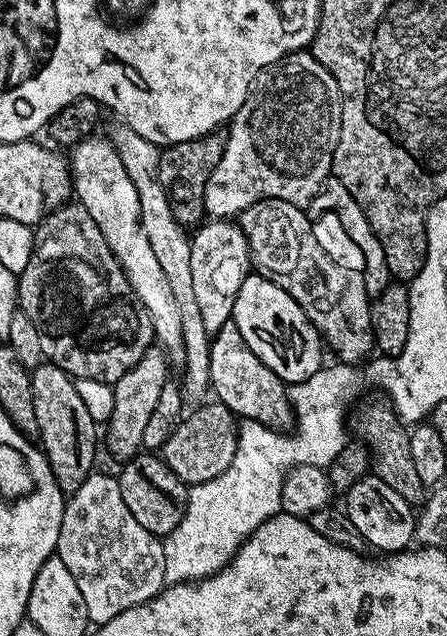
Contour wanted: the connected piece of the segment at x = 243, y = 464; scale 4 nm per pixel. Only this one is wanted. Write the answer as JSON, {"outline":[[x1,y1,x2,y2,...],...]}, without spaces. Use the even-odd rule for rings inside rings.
{"outline":[[327,364,305,381,294,383,290,387,291,408,295,412,293,432,270,430,268,426,260,422,240,421,238,423,237,452,233,456,233,464,229,464,229,468,225,468,225,472,221,476,188,489,187,511,181,524,177,524,177,528,173,528,173,532,169,532,162,539,167,582,174,584,210,578,219,570,224,570,230,564,232,556,241,549,247,537,261,524,265,524,282,511,281,484,284,474,292,466,326,468,331,465,333,460,337,460,337,452,341,452,341,448,345,448,349,441,348,435,343,435,343,413,346,412,347,405,349,405,349,410,352,403,360,397,358,394,362,390,363,388,359,384,341,386,336,368]]}

